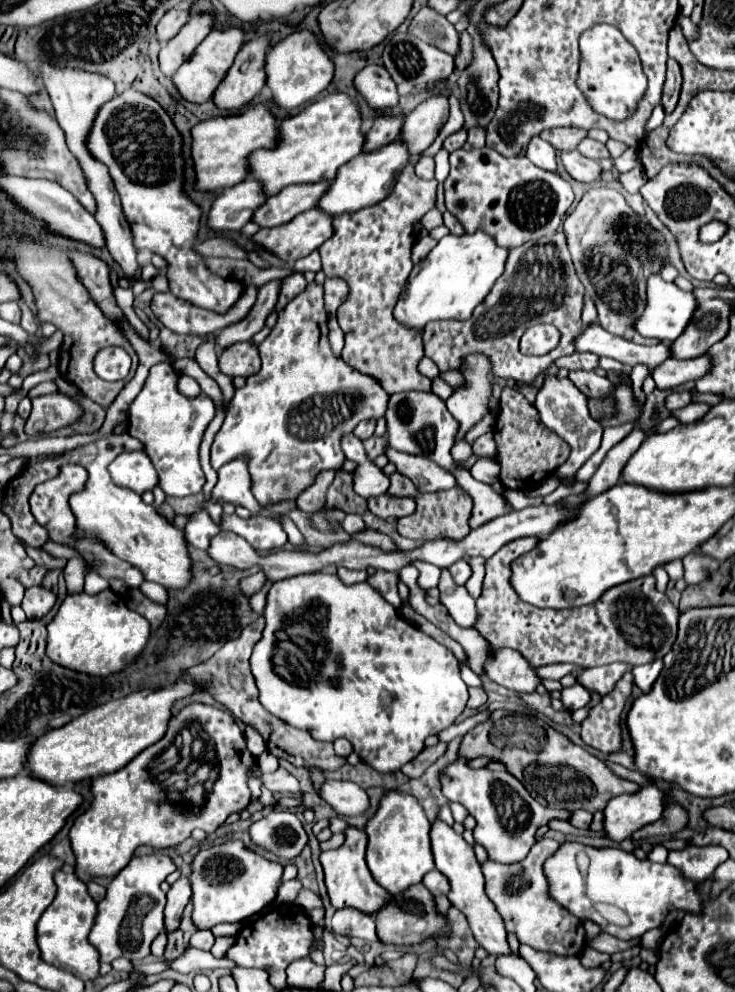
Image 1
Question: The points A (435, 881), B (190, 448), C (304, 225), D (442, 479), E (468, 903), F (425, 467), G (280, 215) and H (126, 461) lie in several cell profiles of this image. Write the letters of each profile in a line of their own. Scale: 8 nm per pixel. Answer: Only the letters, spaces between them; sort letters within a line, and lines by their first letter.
A
B
C
D F
E
G
H

